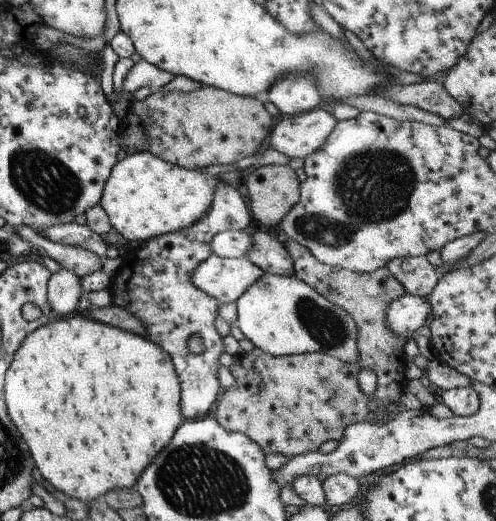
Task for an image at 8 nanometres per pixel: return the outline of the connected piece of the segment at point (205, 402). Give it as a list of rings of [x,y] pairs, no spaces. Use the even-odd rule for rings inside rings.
[[[220,182],[214,190],[214,198],[209,211],[186,230],[145,241],[132,248],[123,264],[111,278],[108,288],[111,305],[128,310],[140,320],[144,334],[142,338],[156,344],[168,354],[179,382],[179,410],[184,421],[203,419],[211,415],[214,403],[222,391],[218,383],[218,358],[223,354],[222,338],[216,332],[213,322],[218,313],[218,300],[204,294],[196,284],[190,282],[192,270],[200,262],[212,256],[210,242],[223,231],[250,229],[252,219],[236,188]],[[197,334],[202,352],[190,353],[187,340]]]

